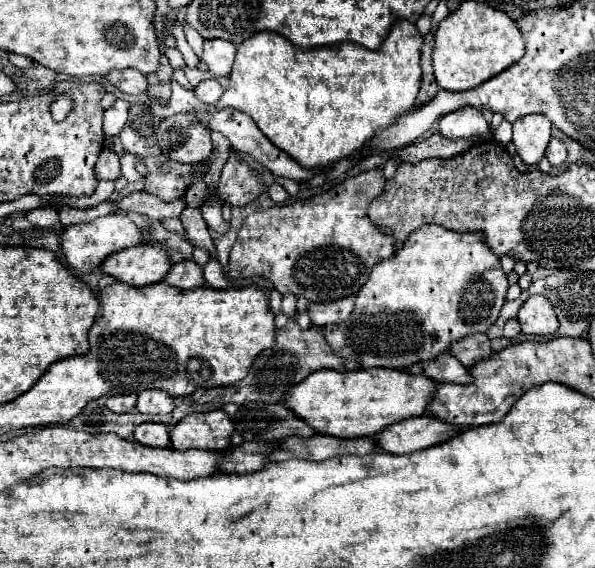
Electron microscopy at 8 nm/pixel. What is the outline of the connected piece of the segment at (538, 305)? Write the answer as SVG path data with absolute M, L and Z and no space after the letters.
M541 294L529 296L525 300L525 304L517 314L517 320L521 324L523 334L549 336L549 334L555 334L559 328L559 320L555 316L551 302Z

